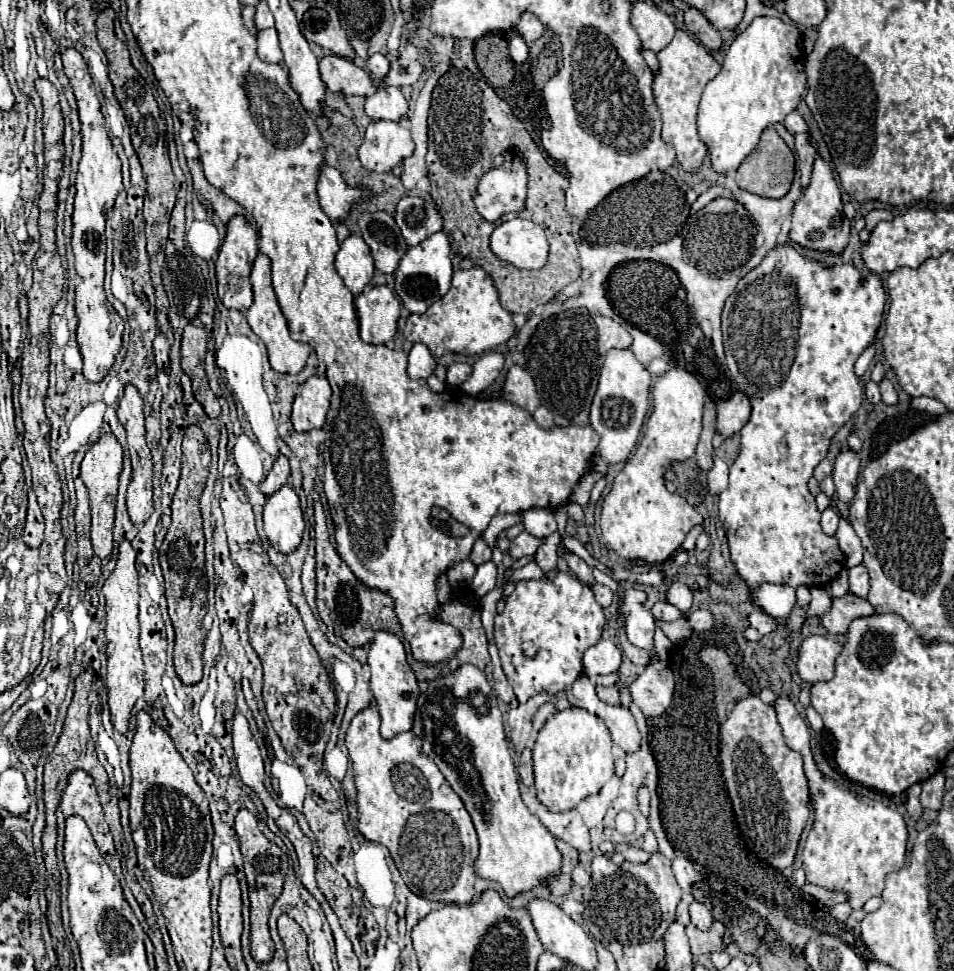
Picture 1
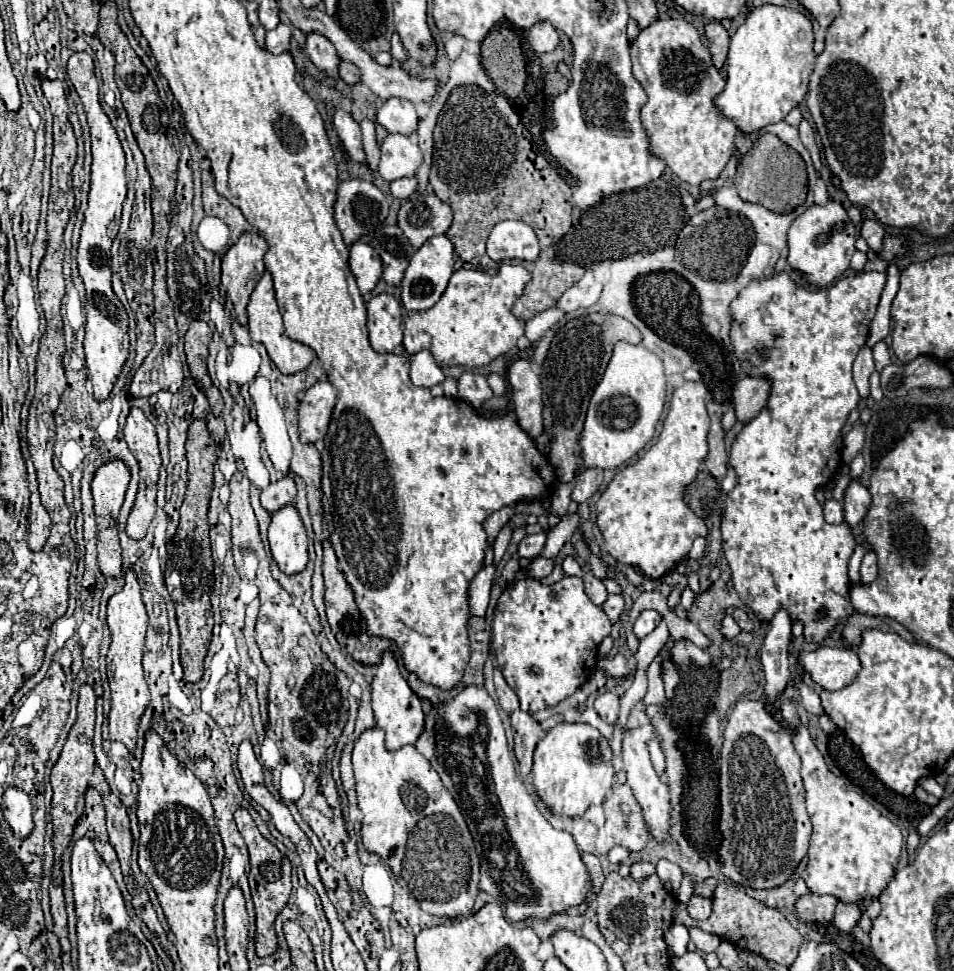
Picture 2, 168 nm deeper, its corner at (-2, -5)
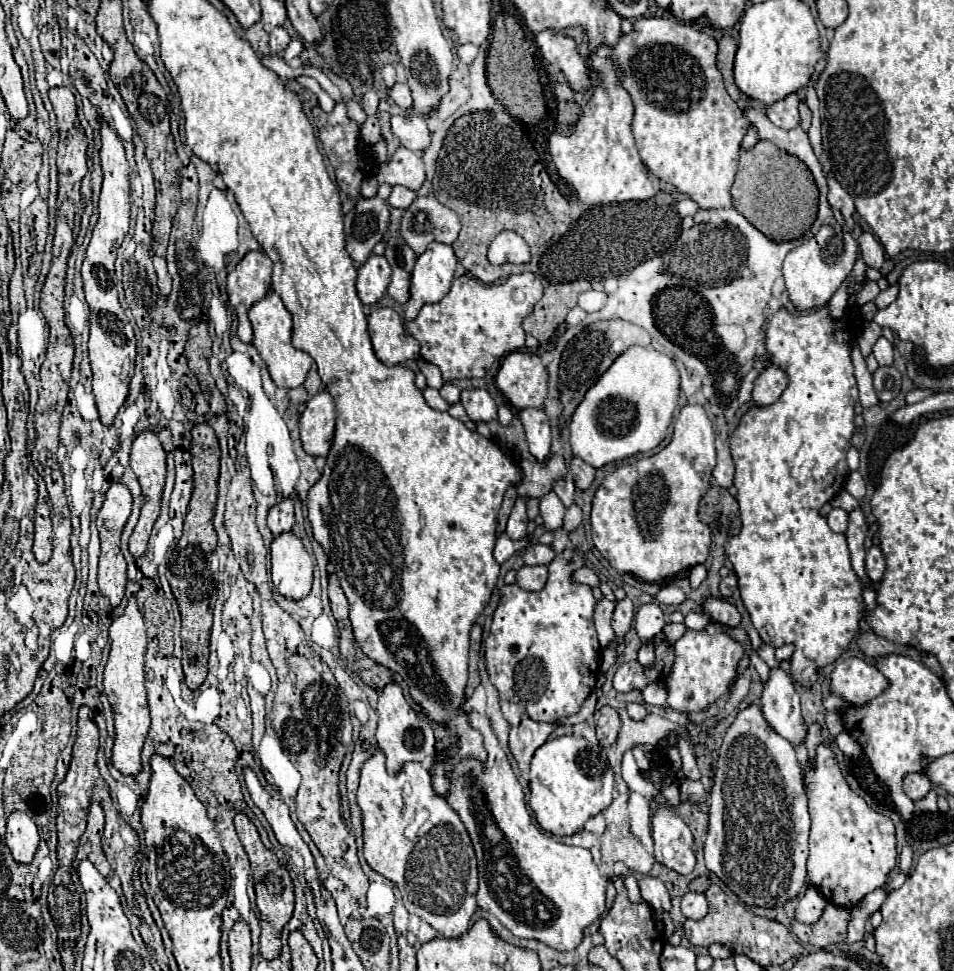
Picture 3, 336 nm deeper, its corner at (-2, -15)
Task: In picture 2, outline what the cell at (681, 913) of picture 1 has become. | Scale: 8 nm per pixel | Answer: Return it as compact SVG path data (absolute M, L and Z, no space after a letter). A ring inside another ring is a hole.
M696 927L690 929L690 939L694 941L694 945L696 945L702 953L712 953L712 951L716 951L718 945L720 945L720 937L718 937L718 935L704 933L702 929L696 929Z

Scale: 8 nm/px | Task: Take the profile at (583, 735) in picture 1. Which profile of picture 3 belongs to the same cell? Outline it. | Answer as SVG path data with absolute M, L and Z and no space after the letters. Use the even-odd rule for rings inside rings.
M562 735L546 741L532 757L530 767L530 807L540 827L552 835L572 835L584 829L584 823L612 803L614 771L606 751L584 737Z

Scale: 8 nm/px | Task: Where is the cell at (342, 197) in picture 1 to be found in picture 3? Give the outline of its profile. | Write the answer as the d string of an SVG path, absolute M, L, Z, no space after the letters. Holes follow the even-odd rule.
M380 185L378 195L372 199L358 197L356 205L350 213L344 215L344 235L346 235L346 251L350 253L354 267L360 267L372 253L372 247L382 241L388 231L390 211L386 205L386 197L390 195L390 187Z

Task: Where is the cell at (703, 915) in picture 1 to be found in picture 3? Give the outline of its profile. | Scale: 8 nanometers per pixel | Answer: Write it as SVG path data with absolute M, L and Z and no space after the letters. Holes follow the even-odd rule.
M686 893L682 897L682 913L688 917L688 919L694 919L694 921L702 921L708 913L708 901L704 897L704 893Z

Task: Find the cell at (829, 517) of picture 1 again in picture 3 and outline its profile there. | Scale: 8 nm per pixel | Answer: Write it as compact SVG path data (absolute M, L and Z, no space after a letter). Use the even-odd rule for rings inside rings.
M832 509L830 515L826 517L826 521L834 533L844 533L846 525L848 525L848 513L844 509Z

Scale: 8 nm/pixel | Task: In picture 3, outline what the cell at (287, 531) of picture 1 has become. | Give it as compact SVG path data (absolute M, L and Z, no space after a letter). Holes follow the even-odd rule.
M280 533L272 541L272 581L280 595L302 599L312 585L312 557L292 533Z

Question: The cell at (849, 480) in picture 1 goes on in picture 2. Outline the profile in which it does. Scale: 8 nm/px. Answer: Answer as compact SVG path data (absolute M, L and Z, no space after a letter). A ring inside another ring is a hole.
M852 481L844 493L844 517L850 527L856 527L868 513L872 495L870 491L860 483Z

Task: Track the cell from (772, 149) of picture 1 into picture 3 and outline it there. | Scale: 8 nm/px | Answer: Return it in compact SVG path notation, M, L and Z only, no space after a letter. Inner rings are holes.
M758 141L750 151L740 153L740 165L732 185L732 205L770 239L798 239L816 219L818 189L810 169L798 157L788 155L770 141ZM778 221L802 221L802 227L778 225Z

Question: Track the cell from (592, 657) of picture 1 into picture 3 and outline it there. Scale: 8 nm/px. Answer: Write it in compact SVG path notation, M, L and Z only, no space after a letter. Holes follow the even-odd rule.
M638 661L622 663L614 675L614 689L628 693L632 689L644 689L648 683L658 681L658 675L654 669L646 671L640 667Z

